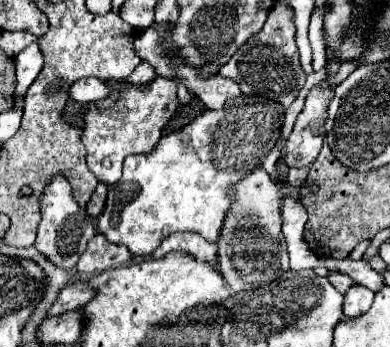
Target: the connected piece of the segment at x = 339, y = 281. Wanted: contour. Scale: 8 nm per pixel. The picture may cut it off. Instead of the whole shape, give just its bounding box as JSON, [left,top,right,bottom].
[329,272,353,294]

